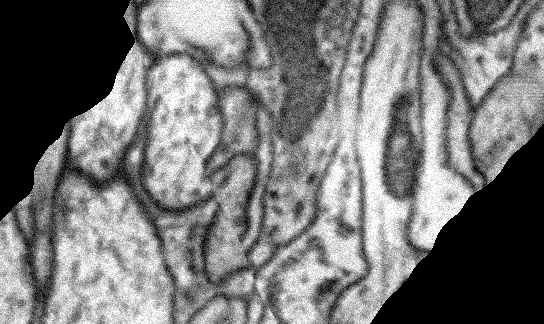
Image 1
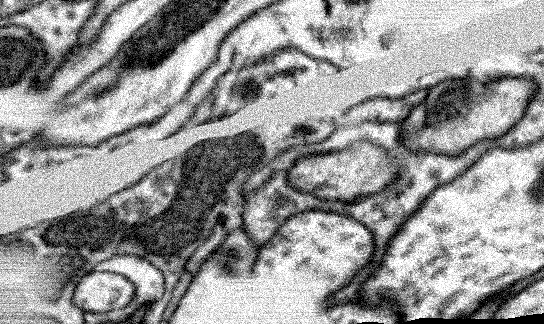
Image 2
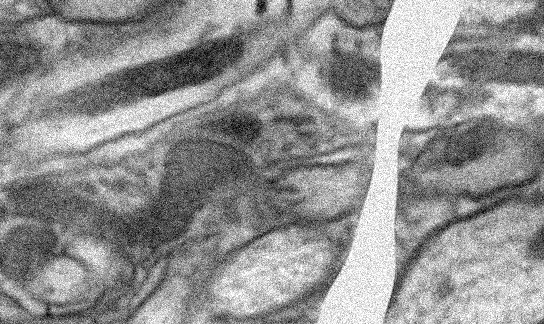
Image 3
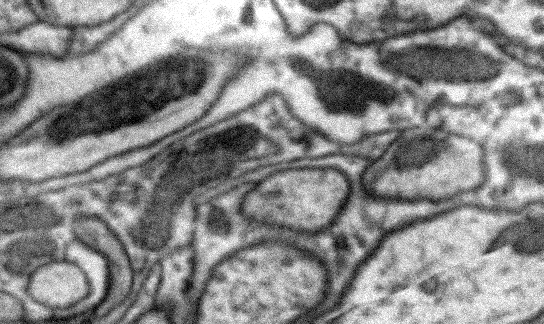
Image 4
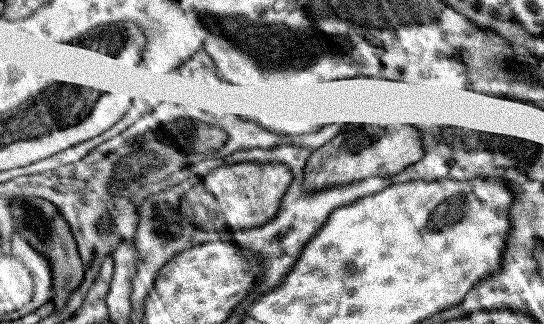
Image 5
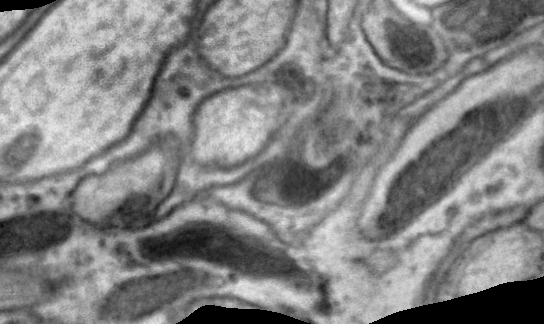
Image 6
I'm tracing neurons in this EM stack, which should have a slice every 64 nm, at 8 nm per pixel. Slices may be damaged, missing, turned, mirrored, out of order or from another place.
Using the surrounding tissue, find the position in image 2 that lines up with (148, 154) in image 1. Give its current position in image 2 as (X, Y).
(350, 279)

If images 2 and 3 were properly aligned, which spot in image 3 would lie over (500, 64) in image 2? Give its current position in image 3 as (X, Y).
(535, 107)

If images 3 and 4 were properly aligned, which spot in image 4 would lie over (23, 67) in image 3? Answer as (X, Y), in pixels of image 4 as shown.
(24, 78)

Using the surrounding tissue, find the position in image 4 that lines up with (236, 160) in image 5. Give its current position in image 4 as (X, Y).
(289, 167)

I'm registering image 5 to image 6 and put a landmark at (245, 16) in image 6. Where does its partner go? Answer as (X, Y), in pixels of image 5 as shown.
(186, 307)

